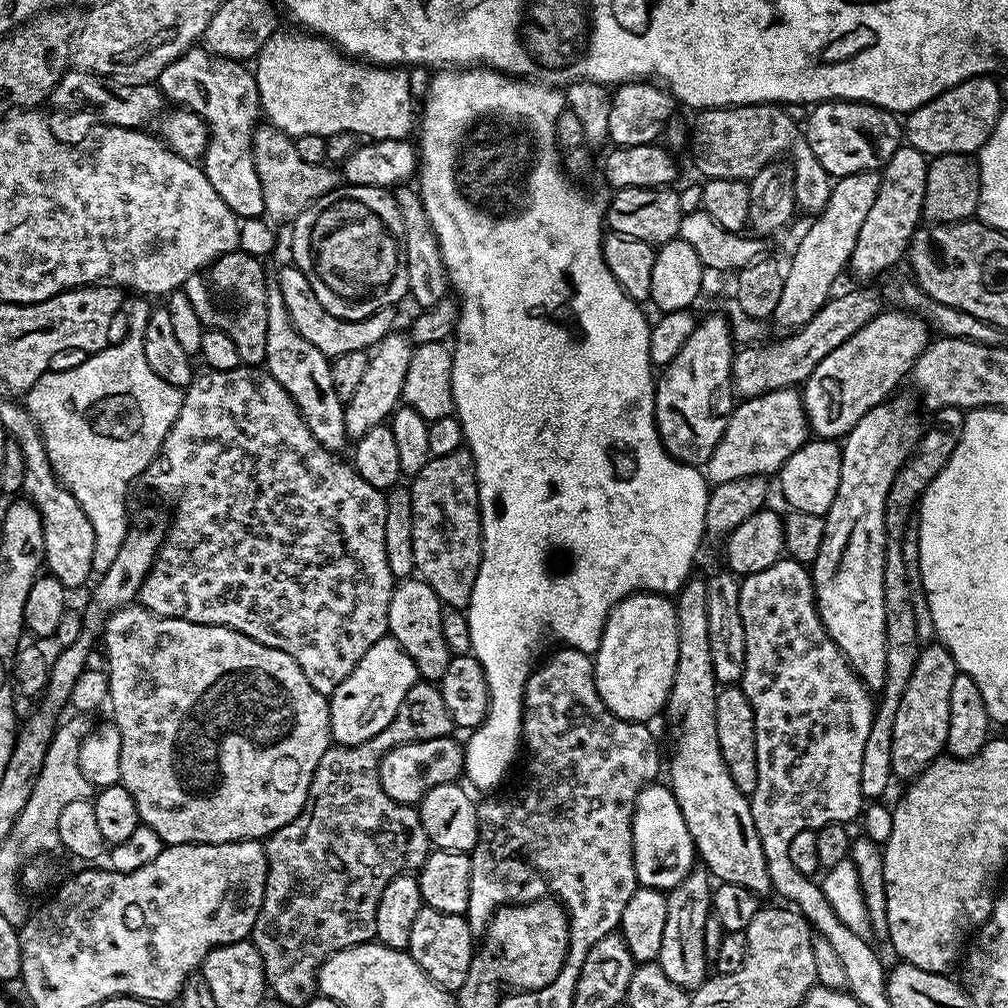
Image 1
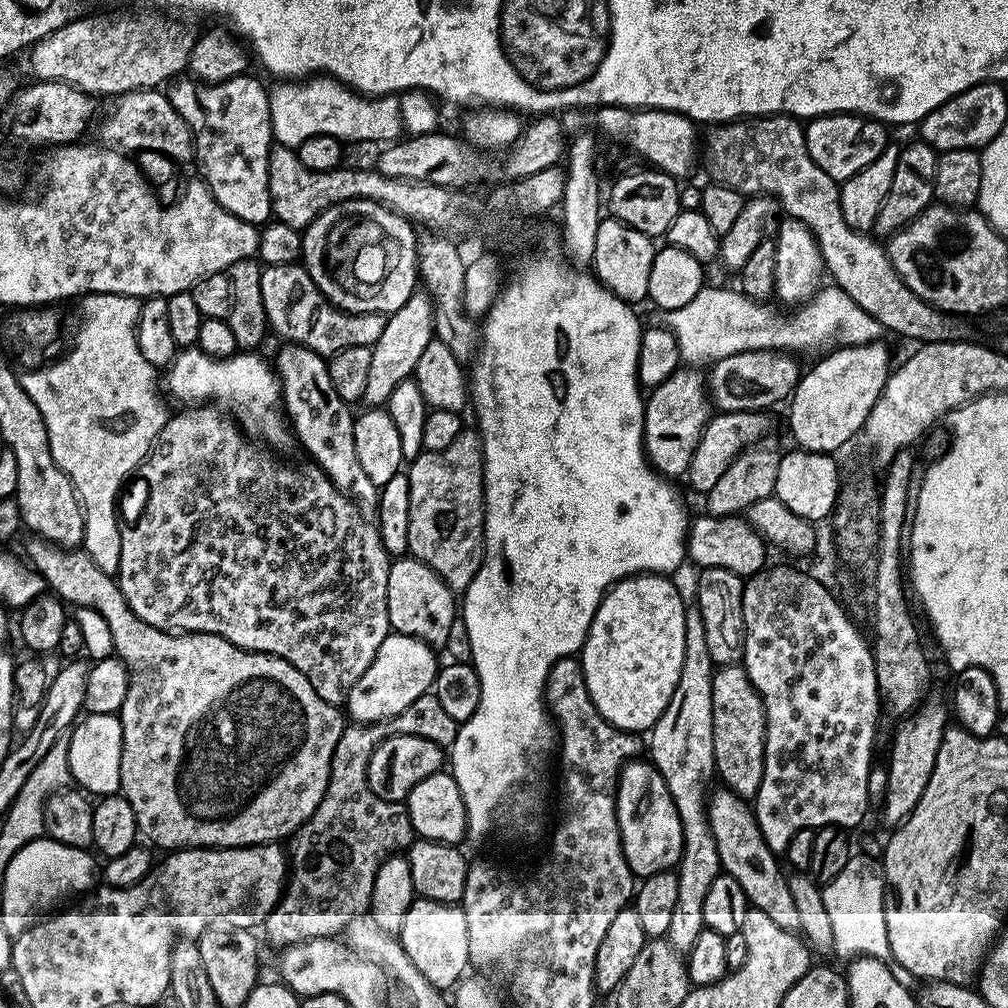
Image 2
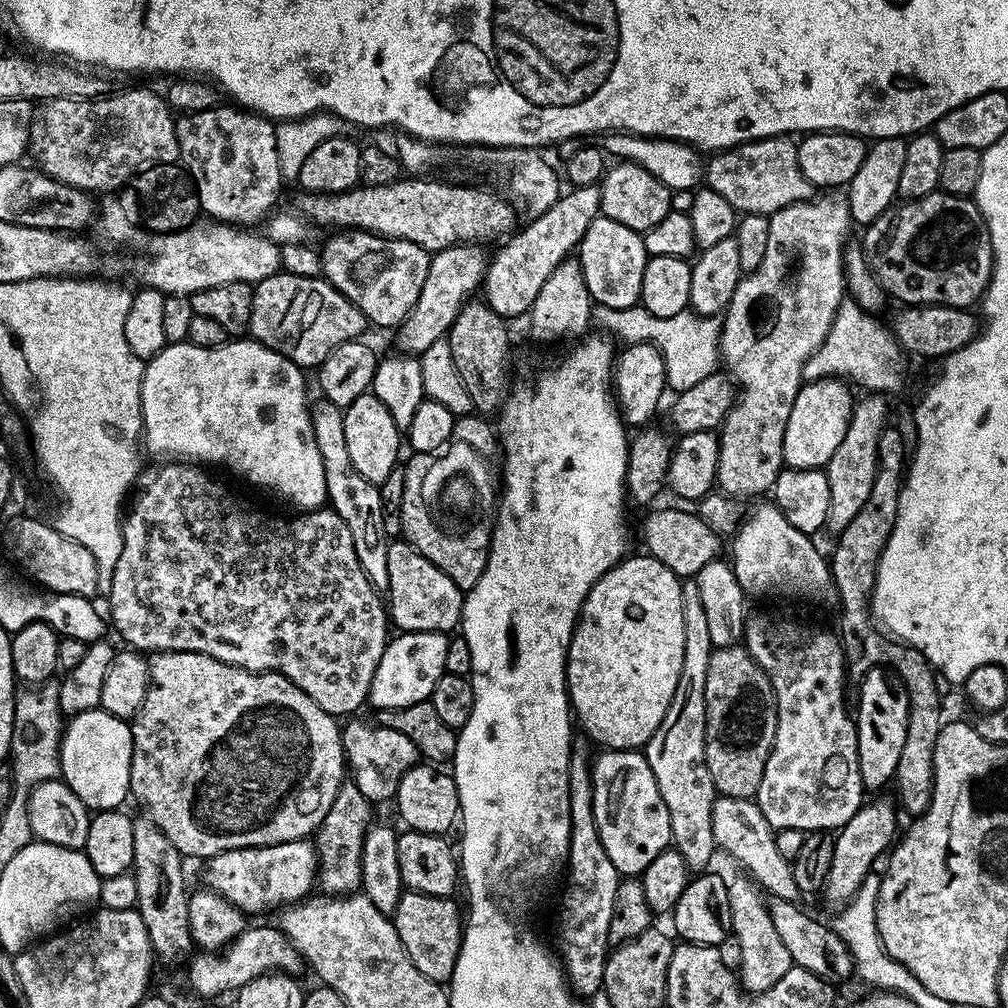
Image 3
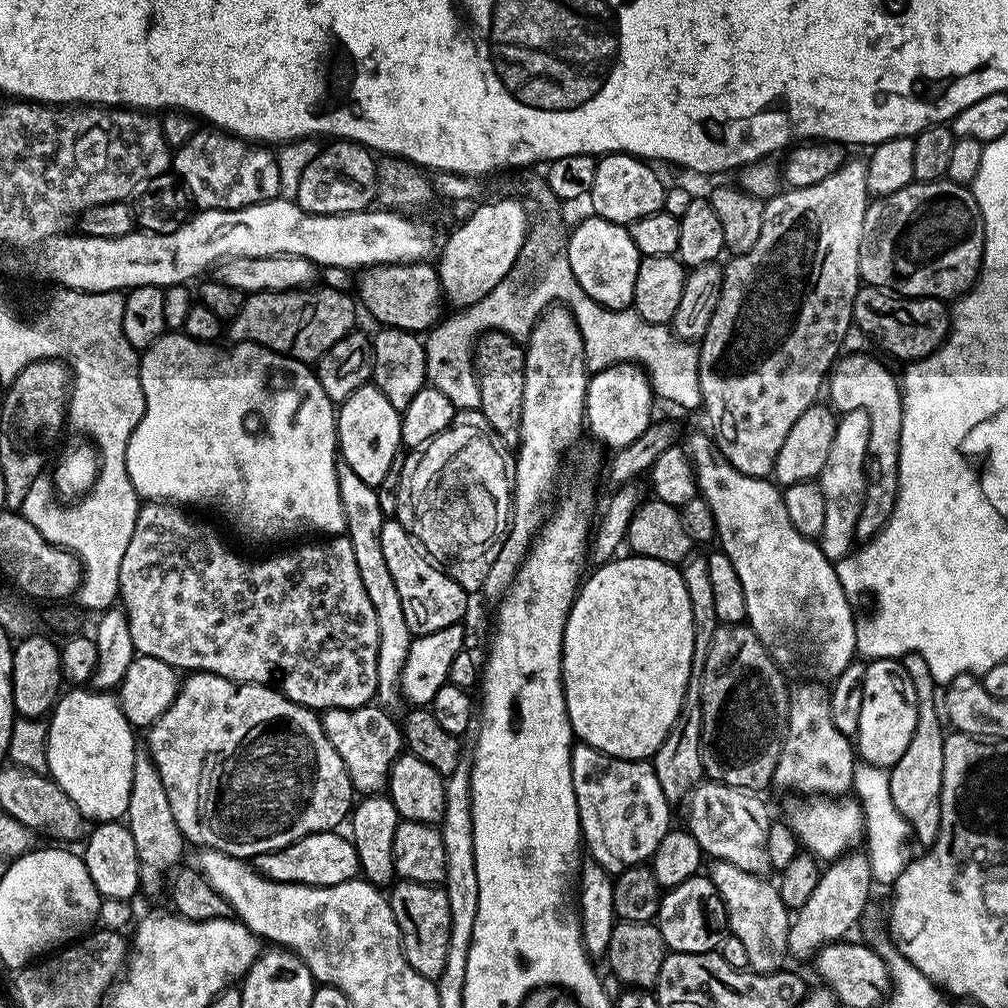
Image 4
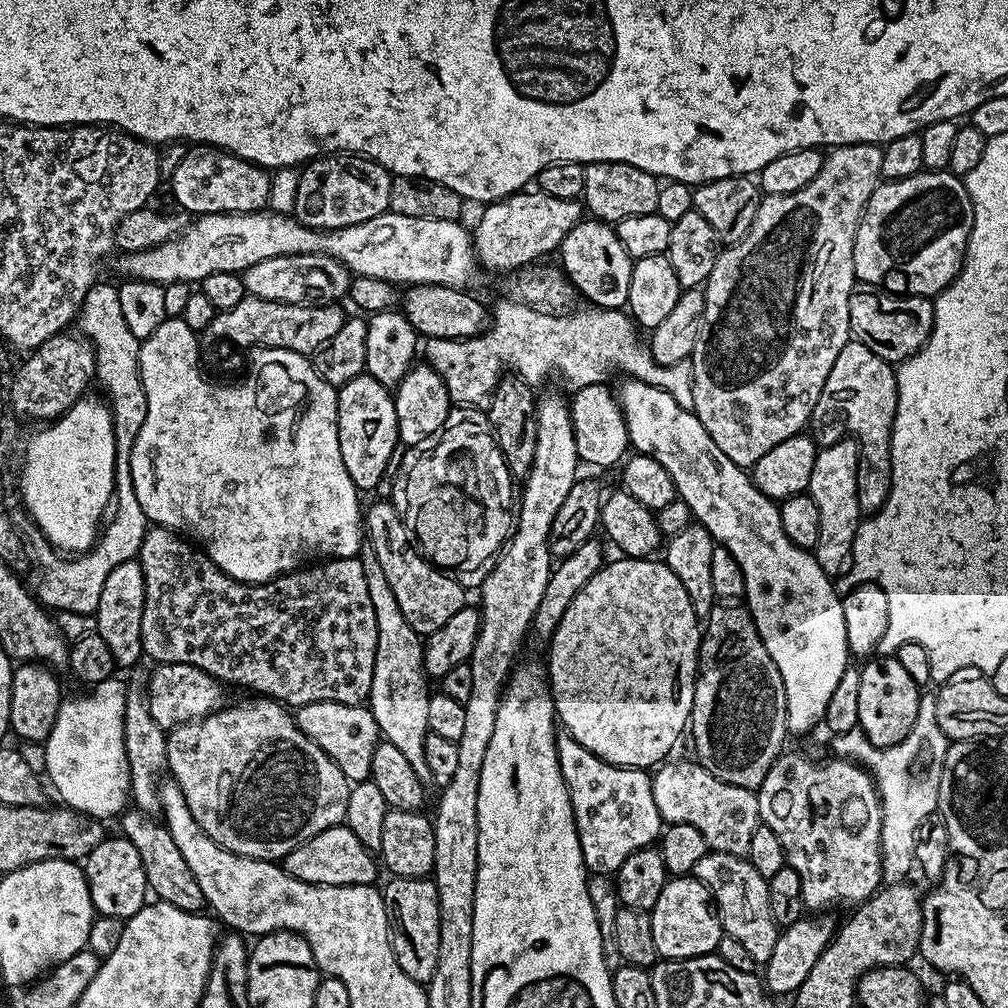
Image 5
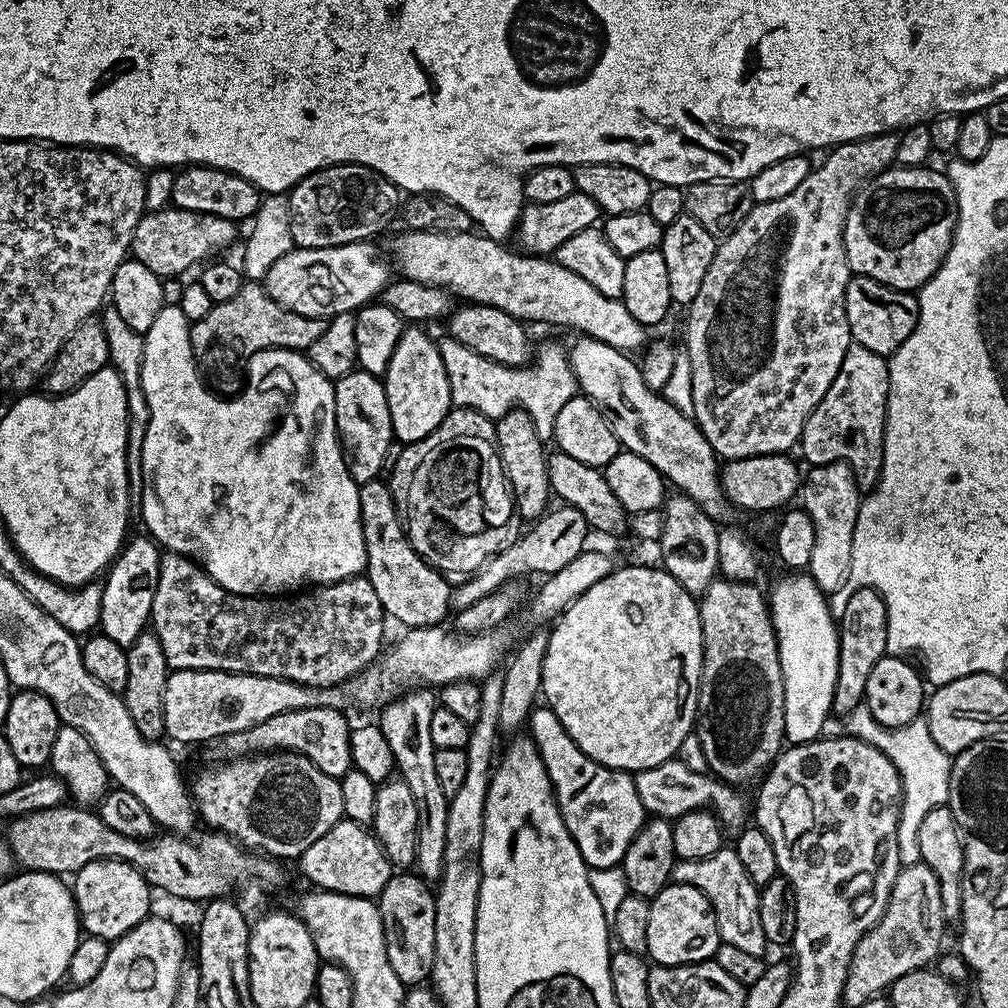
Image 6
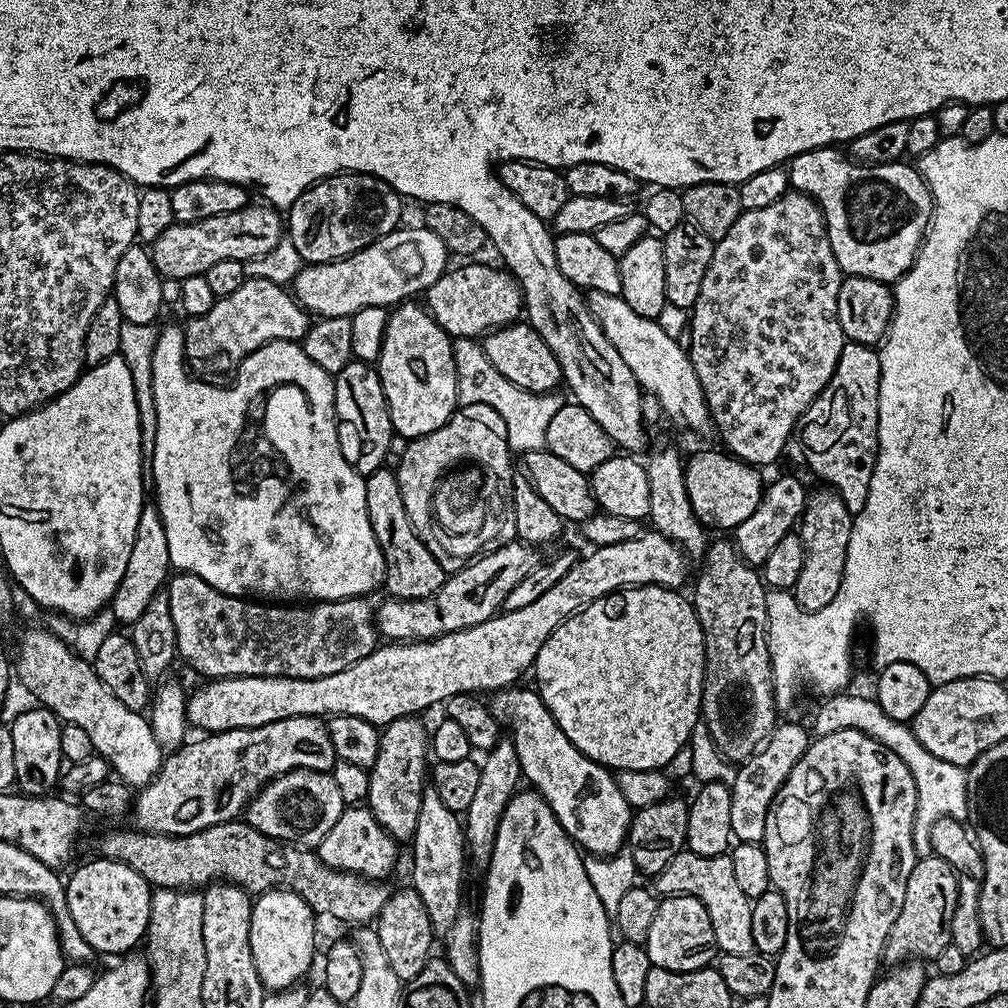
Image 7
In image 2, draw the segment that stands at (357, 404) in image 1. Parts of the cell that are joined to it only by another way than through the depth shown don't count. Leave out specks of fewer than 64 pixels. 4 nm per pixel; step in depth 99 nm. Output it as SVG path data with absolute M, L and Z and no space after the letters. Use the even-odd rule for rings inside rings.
M417 290L405 304L385 319L382 335L371 347L370 371L366 377L363 403L368 406L387 405L390 394L394 392L394 386L398 386L415 373L418 357L422 355L422 350L426 350L426 346L430 346L432 339L434 339L432 300L427 292Z

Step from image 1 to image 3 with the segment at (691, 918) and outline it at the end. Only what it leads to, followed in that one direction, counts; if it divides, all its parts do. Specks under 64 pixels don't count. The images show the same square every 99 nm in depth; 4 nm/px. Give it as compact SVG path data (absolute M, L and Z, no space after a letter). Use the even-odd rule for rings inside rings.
M685 579L680 589L684 627L682 674L678 674L674 698L670 698L670 706L658 730L654 730L642 751L654 774L654 782L658 782L658 794L662 794L662 802L666 802L666 810L670 814L672 844L682 854L689 869L700 874L711 865L708 863L712 855L718 852L712 813L718 793L706 766L706 669L710 667L713 647L706 623L706 609L702 606L702 594L698 594L695 579Z

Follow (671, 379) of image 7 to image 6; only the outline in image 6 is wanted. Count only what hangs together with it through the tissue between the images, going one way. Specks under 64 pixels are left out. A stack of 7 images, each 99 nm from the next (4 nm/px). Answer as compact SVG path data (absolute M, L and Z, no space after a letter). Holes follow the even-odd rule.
M404 230L404 233L392 244L392 250L398 258L400 268L405 277L423 284L453 280L460 284L463 280L472 280L461 290L461 301L474 304L494 306L498 310L506 310L513 318L521 322L537 320L540 324L557 324L560 328L573 328L573 333L593 336L598 342L609 344L620 352L635 353L635 348L643 349L645 325L636 321L634 314L626 310L623 299L606 298L606 294L594 290L586 278L574 274L574 270L566 270L554 258L545 258L540 254L521 254L504 248L501 241L491 240L488 236L470 232L418 232Z

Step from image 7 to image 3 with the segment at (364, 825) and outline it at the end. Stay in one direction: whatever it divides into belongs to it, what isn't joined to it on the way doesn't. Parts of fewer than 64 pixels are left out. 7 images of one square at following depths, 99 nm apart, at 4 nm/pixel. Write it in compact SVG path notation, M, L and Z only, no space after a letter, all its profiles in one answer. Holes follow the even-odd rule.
M307 839L294 842L271 844L265 848L239 848L223 852L211 857L207 861L208 869L204 872L204 880L209 889L226 898L234 906L238 906L245 914L264 912L267 908L279 909L281 905L287 906L303 901L313 891L318 880L318 861L315 847Z

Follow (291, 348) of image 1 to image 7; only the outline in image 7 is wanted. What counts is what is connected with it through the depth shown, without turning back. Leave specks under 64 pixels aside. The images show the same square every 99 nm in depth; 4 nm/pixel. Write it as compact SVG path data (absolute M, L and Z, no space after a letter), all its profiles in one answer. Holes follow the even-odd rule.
M425 787L422 794L422 810L418 810L418 826L412 848L412 880L410 886L422 898L426 914L430 914L433 933L447 934L454 926L456 915L462 911L460 899L464 896L464 864L466 865L466 841L461 817L438 798L438 790Z

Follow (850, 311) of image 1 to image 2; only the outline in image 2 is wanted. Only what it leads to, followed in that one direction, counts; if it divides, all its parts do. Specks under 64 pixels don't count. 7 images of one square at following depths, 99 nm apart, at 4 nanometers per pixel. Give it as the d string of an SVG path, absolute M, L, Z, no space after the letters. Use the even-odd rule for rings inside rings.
M767 348L730 354L716 361L706 376L711 407L721 412L759 412L779 400L787 401L802 375L801 369L796 369L796 360L787 351Z

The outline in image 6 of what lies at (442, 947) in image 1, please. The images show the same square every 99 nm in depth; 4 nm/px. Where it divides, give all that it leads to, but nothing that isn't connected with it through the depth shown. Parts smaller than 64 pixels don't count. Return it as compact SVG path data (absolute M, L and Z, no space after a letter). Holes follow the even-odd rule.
M412 870L397 871L380 892L378 907L386 938L386 954L390 958L390 966L394 966L394 974L398 974L406 986L423 985L431 977L434 966L436 897L429 881Z

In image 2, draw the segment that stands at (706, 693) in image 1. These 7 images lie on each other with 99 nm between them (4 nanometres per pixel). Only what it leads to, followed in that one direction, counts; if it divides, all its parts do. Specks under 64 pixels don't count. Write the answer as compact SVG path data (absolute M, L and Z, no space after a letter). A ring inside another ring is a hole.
M727 790L713 791L708 805L708 821L710 830L714 834L714 842L718 846L718 858L720 859L721 869L746 894L751 907L762 910L766 918L770 918L782 930L787 932L796 932L799 929L798 909L794 907L794 898L790 895L790 886L788 885L788 876L786 872L780 869L777 853L766 846L762 838L760 828L756 825L756 817L753 809L748 808L743 799L734 792Z

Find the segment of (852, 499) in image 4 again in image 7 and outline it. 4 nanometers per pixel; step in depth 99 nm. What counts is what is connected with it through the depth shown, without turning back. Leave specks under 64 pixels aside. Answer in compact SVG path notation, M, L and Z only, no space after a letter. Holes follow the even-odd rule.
M820 486L817 492L809 491L804 514L798 521L798 535L806 550L806 562L802 562L802 574L798 574L794 589L796 600L805 608L805 613L815 614L822 606L830 606L842 586L853 515L835 488Z

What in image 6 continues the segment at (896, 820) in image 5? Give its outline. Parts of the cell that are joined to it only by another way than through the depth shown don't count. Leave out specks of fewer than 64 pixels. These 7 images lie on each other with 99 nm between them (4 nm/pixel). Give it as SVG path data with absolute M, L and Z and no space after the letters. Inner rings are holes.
M863 704L847 714L844 719L829 717L823 723L820 736L823 739L831 739L840 733L853 736L868 745L874 746L875 749L882 750L894 763L899 772L900 780L903 782L904 794L898 826L899 860L903 867L919 863L921 859L918 830L925 825L928 814L938 806L943 807L948 800L949 770L951 768L949 753L942 751L934 742L933 735L930 734L927 717L916 717L905 728L884 728Z

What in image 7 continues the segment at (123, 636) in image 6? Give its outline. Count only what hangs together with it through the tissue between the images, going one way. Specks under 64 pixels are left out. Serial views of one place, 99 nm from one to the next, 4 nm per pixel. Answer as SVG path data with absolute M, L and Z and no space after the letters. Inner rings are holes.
M145 503L142 514L138 518L138 534L134 534L134 546L130 550L130 559L126 562L126 574L122 574L122 582L118 582L118 590L110 601L113 621L120 626L131 626L150 606L150 598L165 587L170 576L170 546L166 546L166 526L162 522L160 512L155 503Z

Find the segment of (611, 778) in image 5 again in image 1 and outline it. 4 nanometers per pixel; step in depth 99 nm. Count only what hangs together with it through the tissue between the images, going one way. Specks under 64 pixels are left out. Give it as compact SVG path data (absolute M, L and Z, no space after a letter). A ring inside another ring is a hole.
M649 784L636 799L636 809L632 815L632 857L637 885L667 893L677 888L694 871L698 857L690 838L690 830L686 826L686 818L682 818L682 810L671 787L661 784Z

